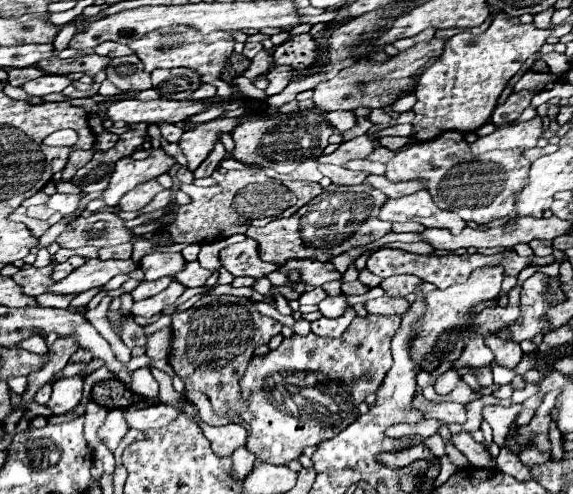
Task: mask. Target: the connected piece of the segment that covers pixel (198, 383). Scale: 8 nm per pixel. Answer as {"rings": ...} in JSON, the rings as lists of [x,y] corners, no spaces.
{"rings":[[[239,296],[211,298],[205,306],[195,306],[185,312],[173,314],[173,348],[169,364],[185,382],[185,388],[203,392],[217,416],[227,414],[227,404],[239,414],[247,410],[239,392],[239,378],[247,370],[249,360],[257,346],[269,344],[269,340],[281,332],[281,324],[257,312],[257,308]]]}

